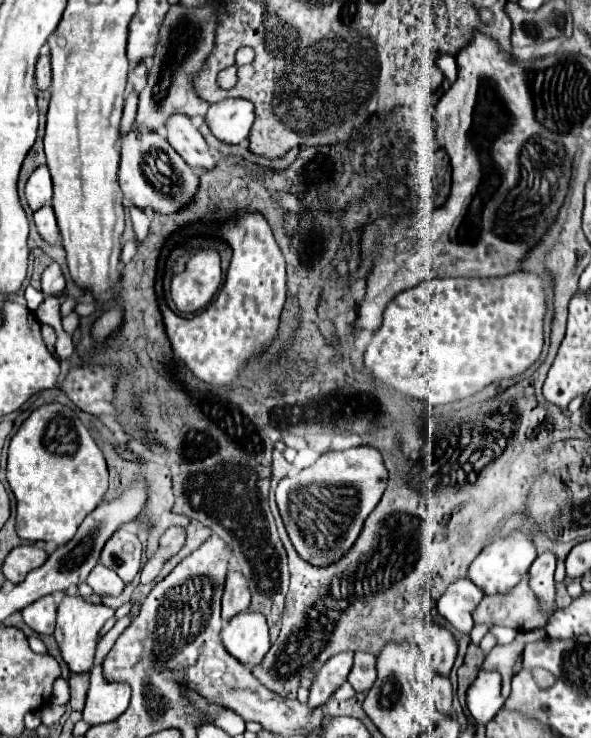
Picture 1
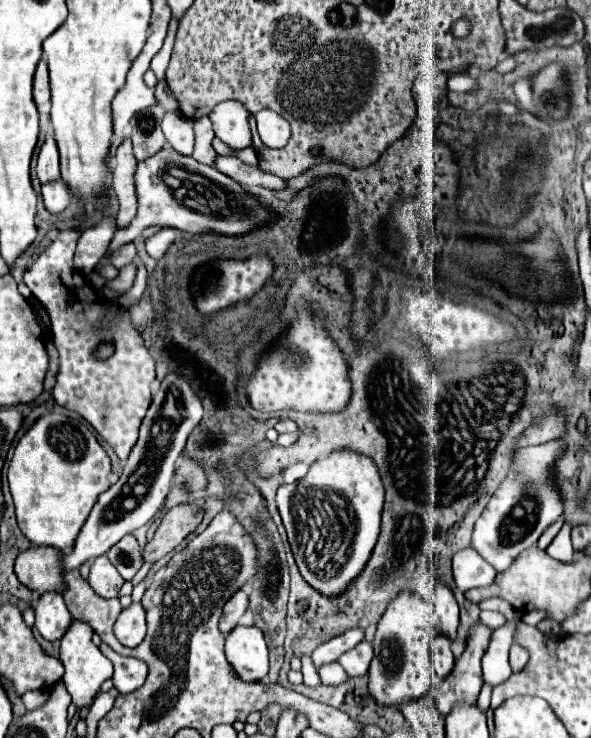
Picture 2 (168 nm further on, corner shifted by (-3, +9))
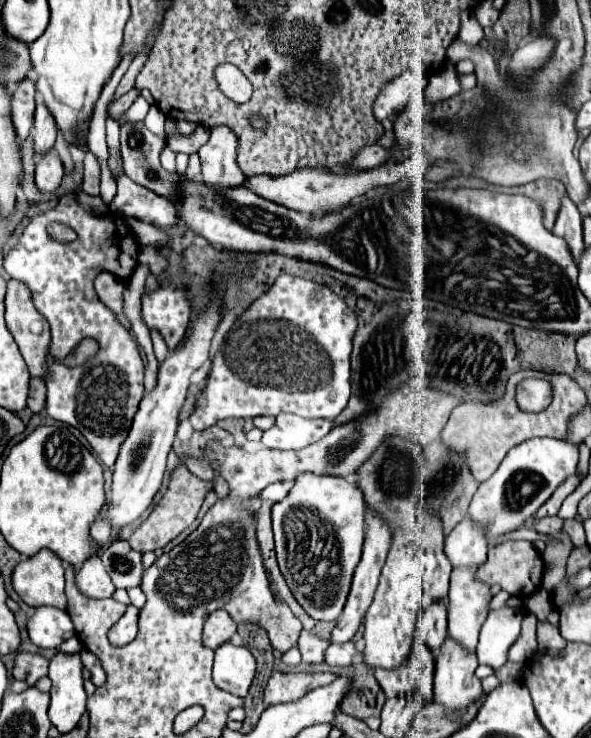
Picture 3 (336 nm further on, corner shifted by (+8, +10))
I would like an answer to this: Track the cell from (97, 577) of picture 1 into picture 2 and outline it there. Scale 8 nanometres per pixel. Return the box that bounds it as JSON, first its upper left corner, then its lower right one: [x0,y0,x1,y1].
[88,557,124,599]

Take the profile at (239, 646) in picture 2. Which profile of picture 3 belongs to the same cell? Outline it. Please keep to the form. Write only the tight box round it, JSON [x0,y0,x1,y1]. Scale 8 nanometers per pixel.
[213,642,255,696]

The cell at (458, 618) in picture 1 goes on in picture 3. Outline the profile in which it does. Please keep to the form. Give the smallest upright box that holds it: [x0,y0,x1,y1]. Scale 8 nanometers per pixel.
[445,518,485,568]

